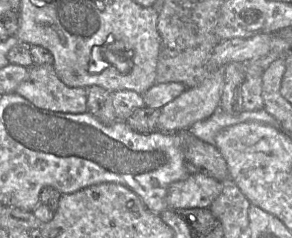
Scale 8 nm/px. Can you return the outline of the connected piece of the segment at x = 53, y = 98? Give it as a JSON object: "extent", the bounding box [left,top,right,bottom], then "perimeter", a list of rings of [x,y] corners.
{"extent":[16,64,88,114],"perimeter":[[[33,64],[29,67],[28,78],[18,85],[16,93],[41,109],[71,114],[80,114],[88,111],[87,88],[66,86],[56,75],[52,64]]]}

